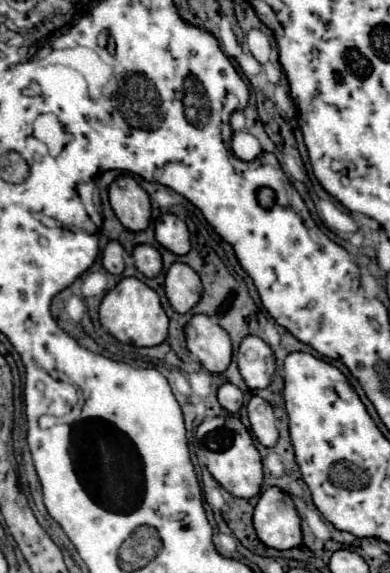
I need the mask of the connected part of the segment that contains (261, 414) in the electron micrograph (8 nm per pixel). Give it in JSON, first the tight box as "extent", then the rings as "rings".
{"extent":[246,396,278,448],"rings":[[[252,396],[246,410],[248,410],[250,428],[258,438],[258,442],[266,448],[274,446],[278,440],[278,430],[276,430],[276,418],[272,412],[272,406],[264,398]]]}

